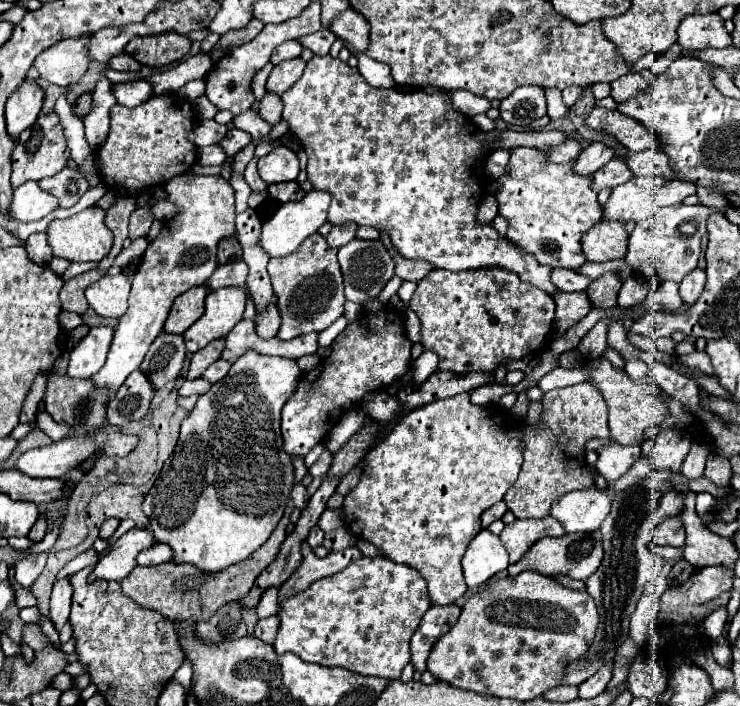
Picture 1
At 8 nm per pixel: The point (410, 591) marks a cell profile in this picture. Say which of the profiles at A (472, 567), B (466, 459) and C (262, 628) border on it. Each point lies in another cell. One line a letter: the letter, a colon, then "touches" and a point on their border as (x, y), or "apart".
A: apart
B: touches (415, 569)
C: touches (277, 630)

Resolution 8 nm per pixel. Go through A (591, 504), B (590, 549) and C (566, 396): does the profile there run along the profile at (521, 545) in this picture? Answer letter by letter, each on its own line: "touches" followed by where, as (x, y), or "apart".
A: touches (559, 522)
B: touches (534, 543)
C: touches (534, 517)

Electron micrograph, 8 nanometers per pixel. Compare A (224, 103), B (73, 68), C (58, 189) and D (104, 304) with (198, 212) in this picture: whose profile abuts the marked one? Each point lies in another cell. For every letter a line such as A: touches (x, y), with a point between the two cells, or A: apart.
A: apart
B: apart
C: apart
D: touches (127, 298)

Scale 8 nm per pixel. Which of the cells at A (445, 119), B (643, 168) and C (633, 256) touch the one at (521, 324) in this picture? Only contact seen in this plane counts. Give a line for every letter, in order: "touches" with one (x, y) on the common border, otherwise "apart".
A: touches (499, 267)
B: apart
C: apart

